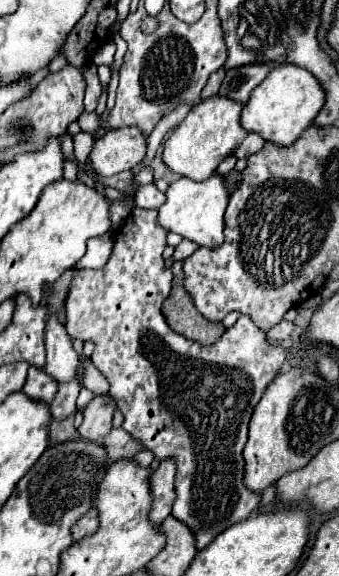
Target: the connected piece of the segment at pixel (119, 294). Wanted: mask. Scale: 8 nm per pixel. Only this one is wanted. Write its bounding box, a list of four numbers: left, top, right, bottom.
[65,208,287,550]

